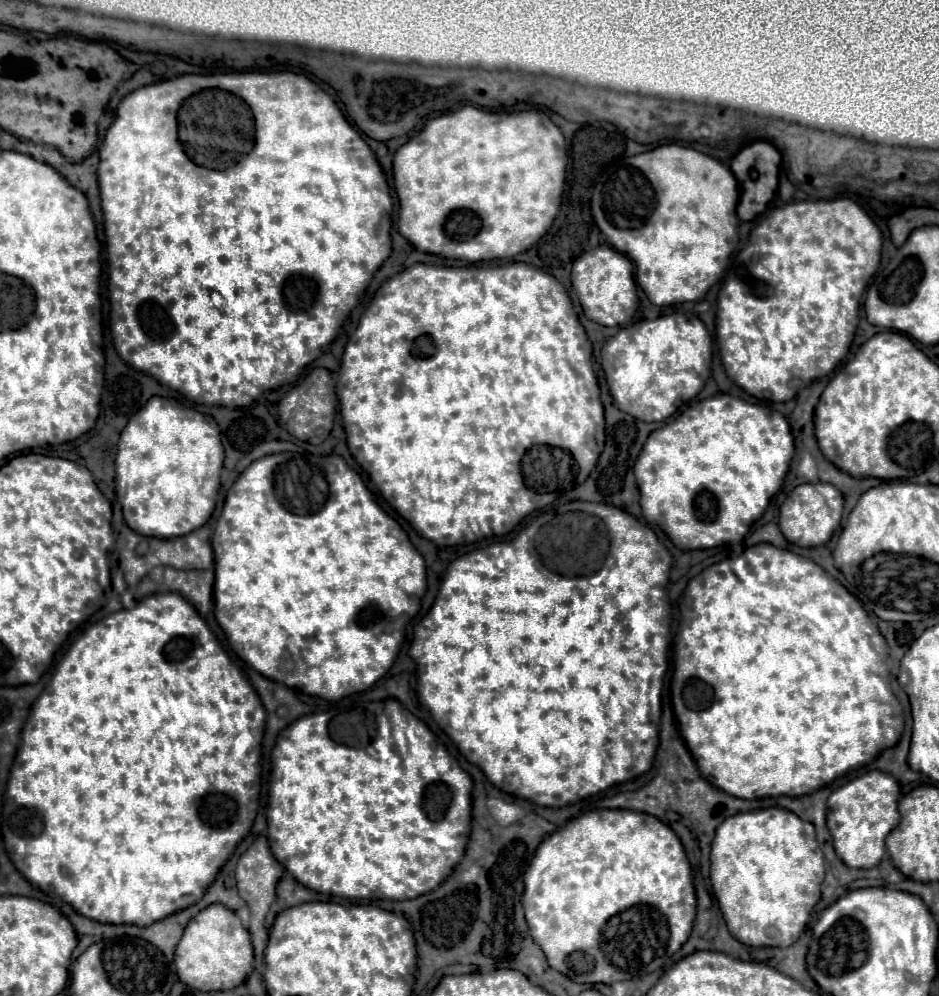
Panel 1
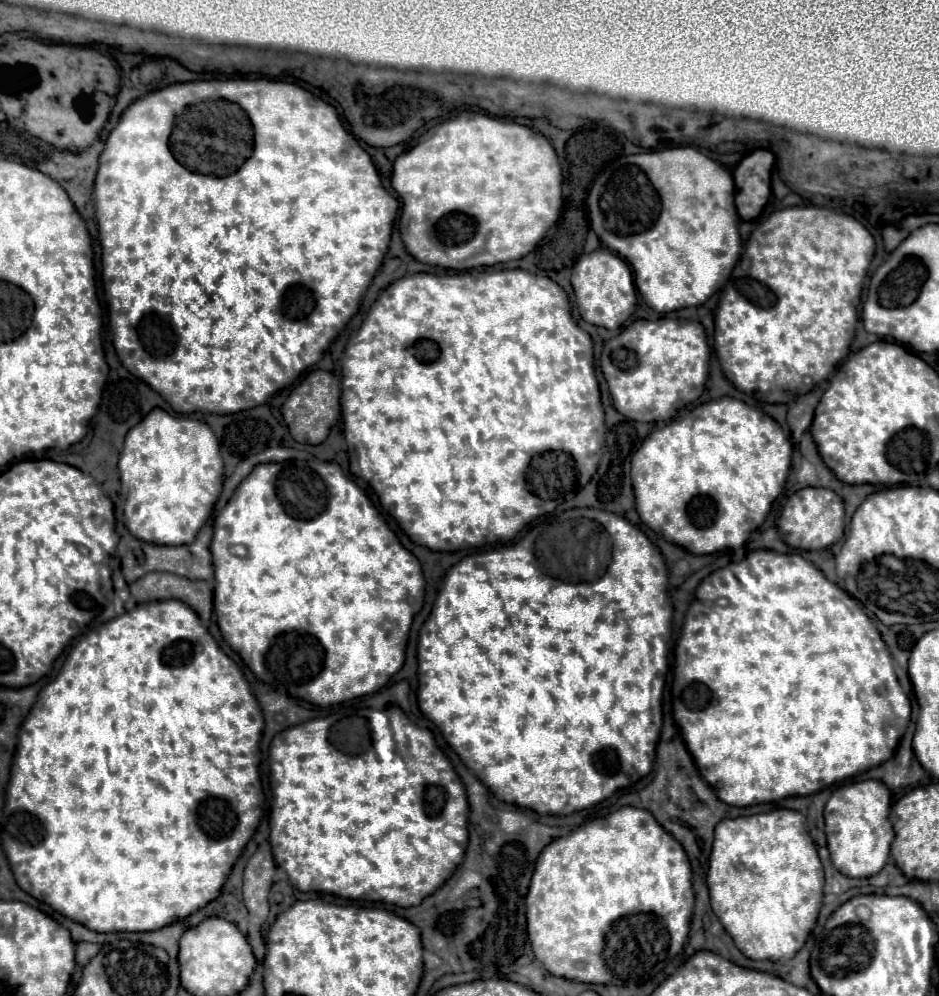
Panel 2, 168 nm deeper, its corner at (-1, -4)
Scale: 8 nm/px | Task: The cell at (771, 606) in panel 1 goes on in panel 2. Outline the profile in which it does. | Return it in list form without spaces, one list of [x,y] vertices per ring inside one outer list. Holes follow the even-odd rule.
[[[759,549],[749,552],[740,562],[731,563],[705,577],[701,581],[699,593],[695,593],[695,603],[685,615],[683,635],[675,647],[675,663],[673,717],[681,727],[683,741],[693,755],[701,777],[715,789],[721,801],[735,807],[779,801],[789,795],[811,795],[859,771],[877,767],[895,754],[903,731],[910,721],[910,700],[899,684],[899,681],[910,681],[907,665],[901,667],[895,663],[861,603],[839,589],[835,583],[831,583],[813,563],[805,561],[801,555],[781,555],[769,549]]]

